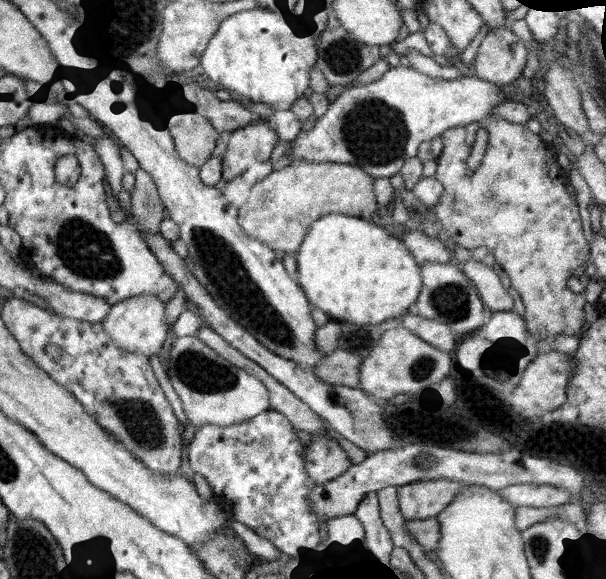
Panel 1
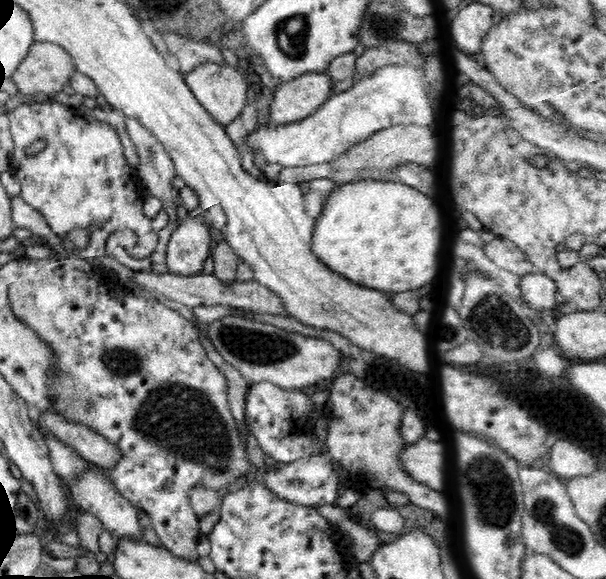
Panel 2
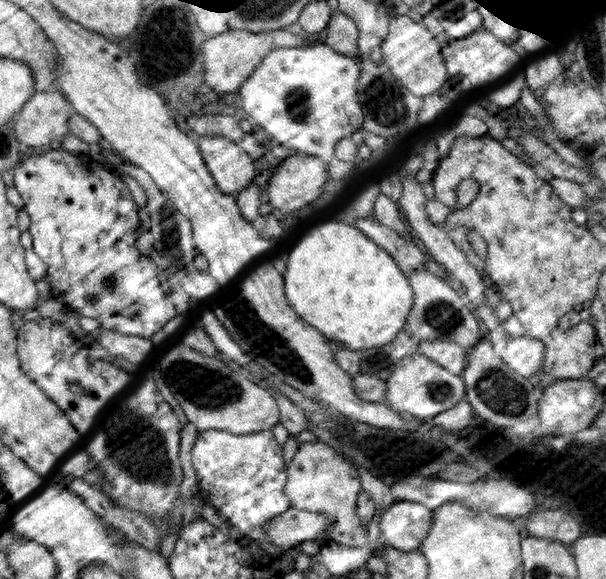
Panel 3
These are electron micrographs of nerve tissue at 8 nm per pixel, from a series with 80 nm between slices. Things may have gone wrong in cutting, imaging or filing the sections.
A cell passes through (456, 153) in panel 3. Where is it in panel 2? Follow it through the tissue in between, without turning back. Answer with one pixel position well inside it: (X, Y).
(536, 206)

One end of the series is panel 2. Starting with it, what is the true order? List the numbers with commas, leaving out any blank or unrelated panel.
2, 3, 1

